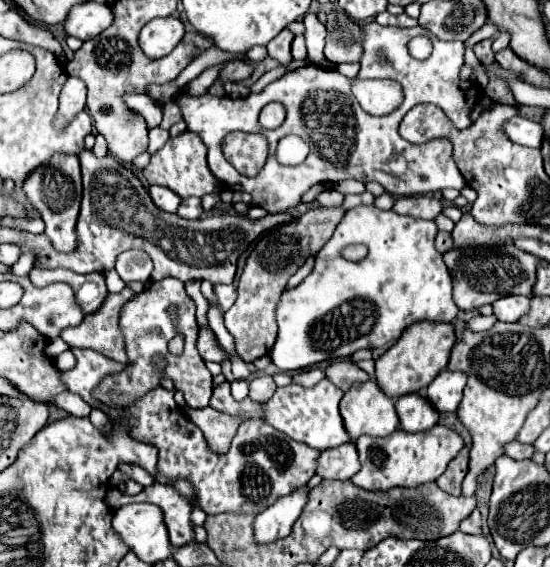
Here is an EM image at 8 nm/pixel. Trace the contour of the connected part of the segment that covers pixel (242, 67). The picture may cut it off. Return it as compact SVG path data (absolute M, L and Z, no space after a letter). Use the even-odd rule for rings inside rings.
M229 61L219 71L221 81L243 81L253 73L253 65L247 61Z

